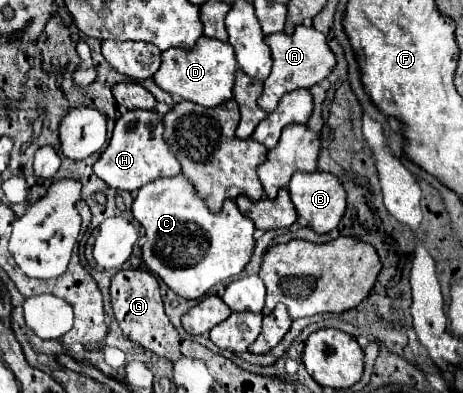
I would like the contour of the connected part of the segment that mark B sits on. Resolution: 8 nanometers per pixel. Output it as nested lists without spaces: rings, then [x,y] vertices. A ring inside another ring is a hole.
[[[324,171],[296,173],[290,179],[288,191],[290,191],[290,199],[296,207],[298,217],[304,219],[312,231],[322,235],[322,233],[330,233],[332,229],[338,227],[338,223],[344,215],[344,209],[346,209],[346,193],[334,175],[324,173]]]

